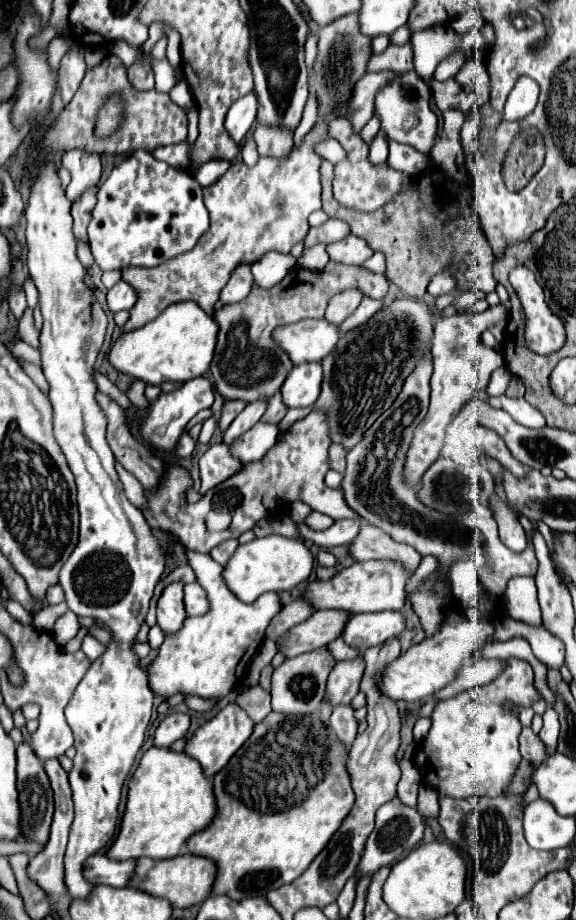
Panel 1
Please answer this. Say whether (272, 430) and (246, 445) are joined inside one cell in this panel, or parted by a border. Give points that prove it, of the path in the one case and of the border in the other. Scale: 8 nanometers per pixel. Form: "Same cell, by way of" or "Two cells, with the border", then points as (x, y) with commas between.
Same cell, by way of (247, 452)

